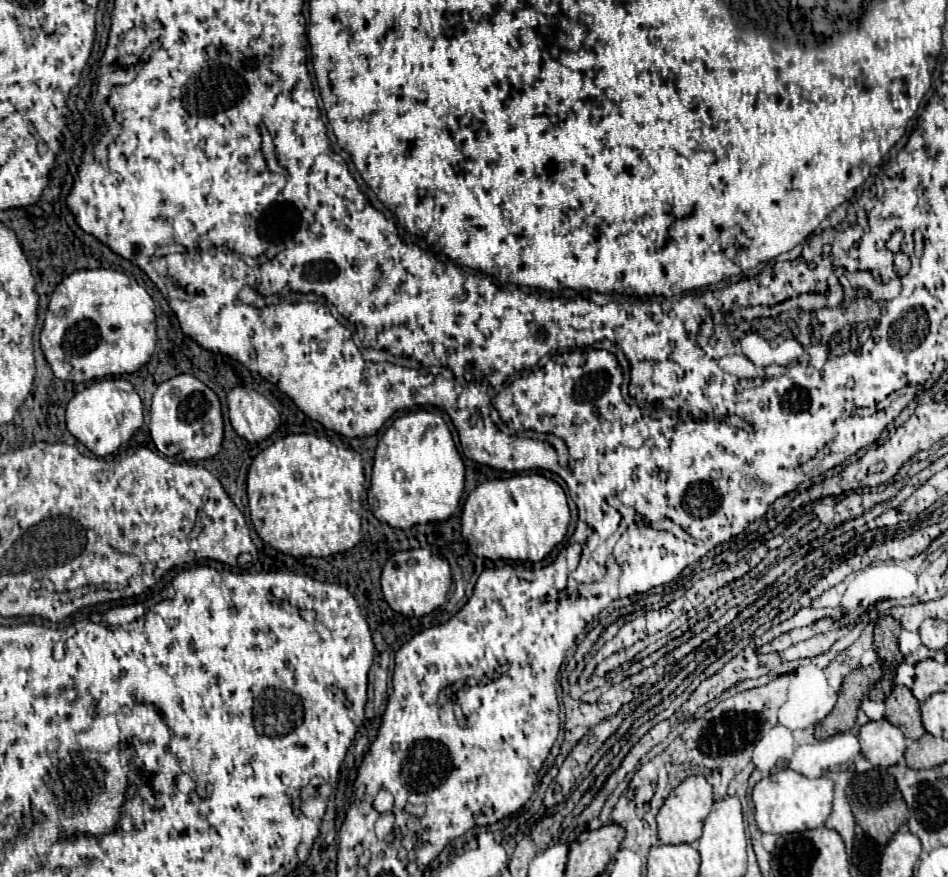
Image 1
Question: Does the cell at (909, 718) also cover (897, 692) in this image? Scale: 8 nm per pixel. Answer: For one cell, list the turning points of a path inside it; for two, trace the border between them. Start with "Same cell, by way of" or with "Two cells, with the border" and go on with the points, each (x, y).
Same cell, by way of (903, 707)

